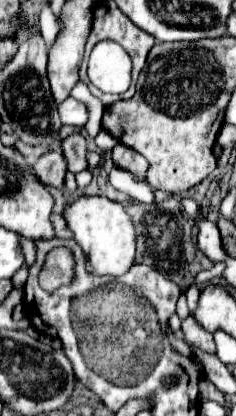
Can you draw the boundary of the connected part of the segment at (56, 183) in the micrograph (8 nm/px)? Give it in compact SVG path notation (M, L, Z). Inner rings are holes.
M59 150L47 152L41 158L37 158L37 162L33 164L33 170L37 172L37 176L41 176L41 182L53 188L63 188L63 178L65 178L65 170L67 170L67 162L65 156Z

